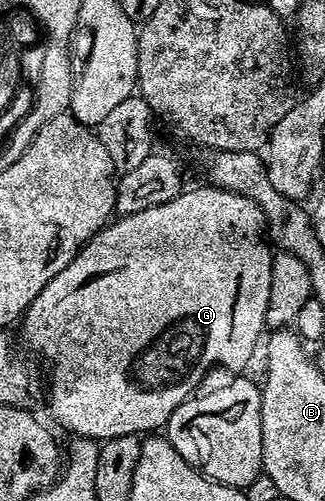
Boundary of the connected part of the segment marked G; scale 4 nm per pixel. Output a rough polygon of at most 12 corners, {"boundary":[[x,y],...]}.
{"boundary":[[265,213],[110,221],[21,338],[73,436],[148,435],[266,333]]}

